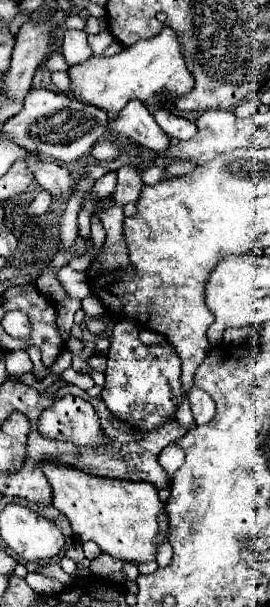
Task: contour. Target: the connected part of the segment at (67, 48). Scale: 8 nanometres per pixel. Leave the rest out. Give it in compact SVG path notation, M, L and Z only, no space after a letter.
M66 31L62 41L62 55L66 57L68 65L84 63L92 57L92 49L88 45L88 35L84 31Z

